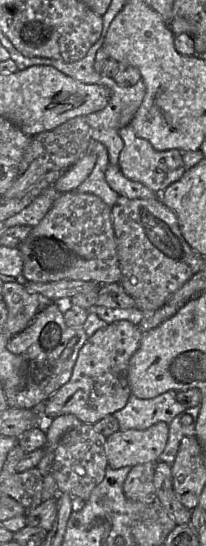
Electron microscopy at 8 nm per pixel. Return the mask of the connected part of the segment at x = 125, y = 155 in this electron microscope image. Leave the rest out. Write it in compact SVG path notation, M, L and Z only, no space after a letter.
M131 124L121 128L119 135L124 142L124 146L119 156L118 165L127 178L144 184L159 195L185 174L187 169L182 158L184 152L178 149L157 151L148 140L136 134Z

